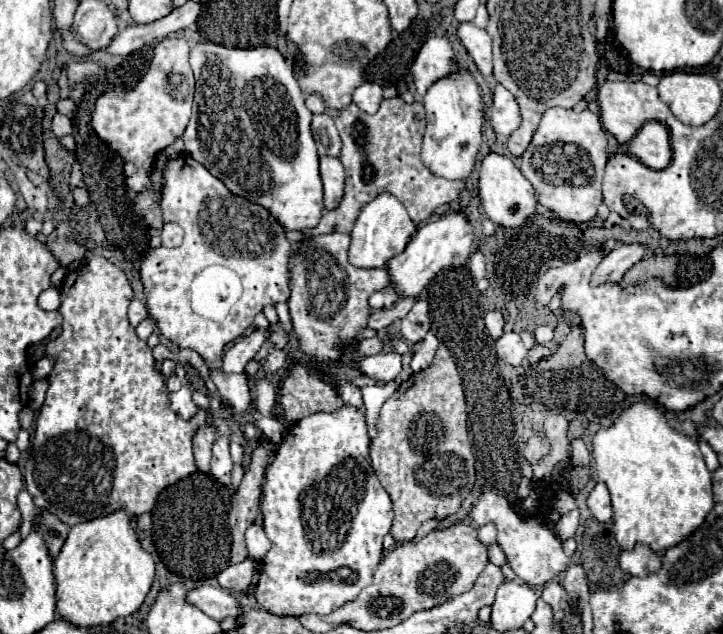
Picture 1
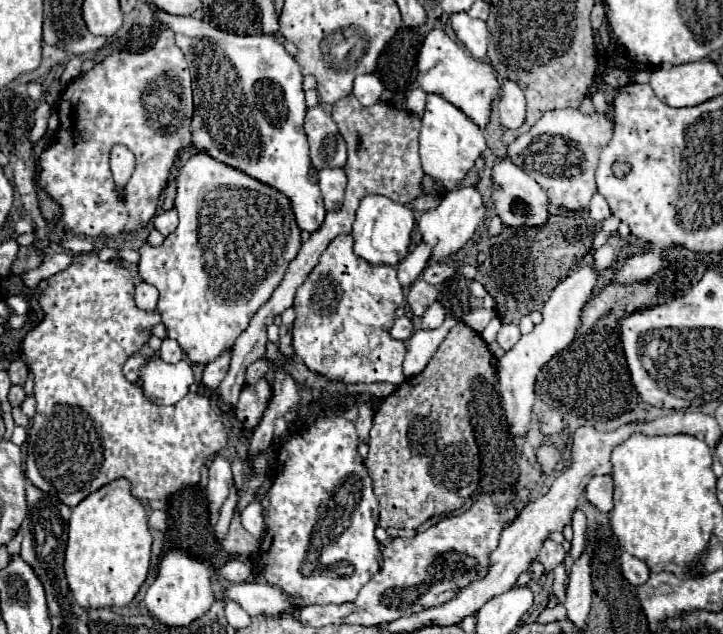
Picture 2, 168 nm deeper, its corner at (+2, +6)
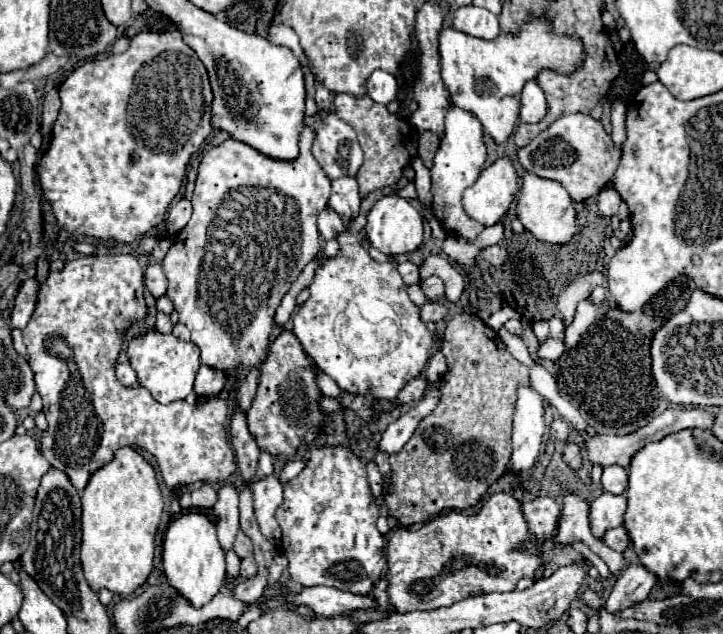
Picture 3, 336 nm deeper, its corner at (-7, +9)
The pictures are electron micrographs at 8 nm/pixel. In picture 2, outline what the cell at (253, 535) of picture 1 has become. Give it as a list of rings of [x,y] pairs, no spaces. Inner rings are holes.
[[[256,498],[254,502],[250,502],[250,506],[246,506],[240,514],[240,520],[242,520],[242,526],[254,536],[254,538],[260,538],[262,536],[262,530],[264,530],[264,508],[260,504],[260,500]]]

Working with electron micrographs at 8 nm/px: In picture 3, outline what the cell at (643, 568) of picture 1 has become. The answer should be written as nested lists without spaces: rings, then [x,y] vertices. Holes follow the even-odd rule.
[[[631,563],[629,567],[625,567],[605,603],[607,611],[621,611],[627,609],[633,603],[645,601],[649,591],[655,587],[657,577],[645,569],[639,563]]]

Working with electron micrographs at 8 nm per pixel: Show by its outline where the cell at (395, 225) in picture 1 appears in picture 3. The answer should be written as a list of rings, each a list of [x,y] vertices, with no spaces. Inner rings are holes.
[[[385,195],[369,211],[367,225],[365,225],[365,237],[367,237],[369,245],[373,245],[375,249],[379,249],[381,253],[385,253],[389,257],[409,255],[409,253],[417,251],[423,241],[423,217],[421,217],[419,209],[413,203],[405,201],[403,197]]]

